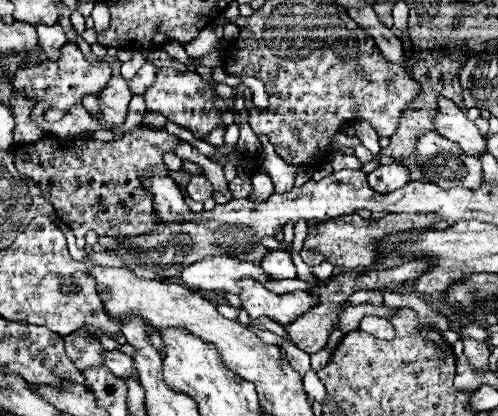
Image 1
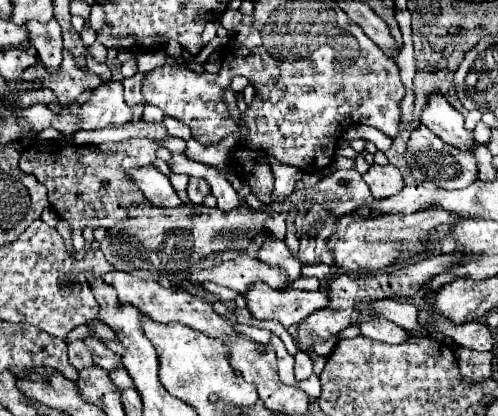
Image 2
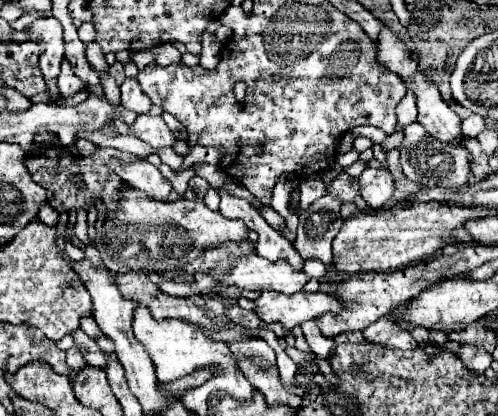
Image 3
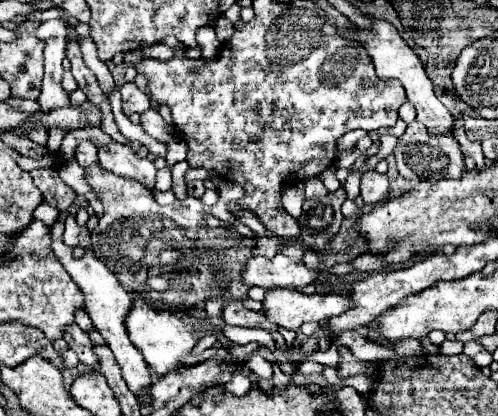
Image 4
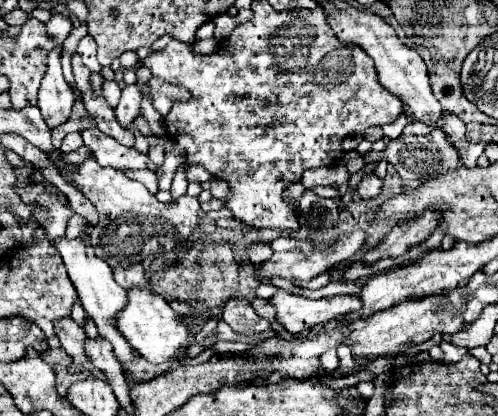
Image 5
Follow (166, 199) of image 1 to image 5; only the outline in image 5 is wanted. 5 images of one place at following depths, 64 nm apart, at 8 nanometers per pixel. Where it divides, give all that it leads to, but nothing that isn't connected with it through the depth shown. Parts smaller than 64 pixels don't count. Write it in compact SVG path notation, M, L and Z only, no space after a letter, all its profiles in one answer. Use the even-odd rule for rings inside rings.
M96 126L86 128L80 132L84 144L94 152L100 166L110 166L116 170L128 168L128 170L140 170L146 168L148 156L138 152L136 148L126 148L118 144L114 138L100 132Z

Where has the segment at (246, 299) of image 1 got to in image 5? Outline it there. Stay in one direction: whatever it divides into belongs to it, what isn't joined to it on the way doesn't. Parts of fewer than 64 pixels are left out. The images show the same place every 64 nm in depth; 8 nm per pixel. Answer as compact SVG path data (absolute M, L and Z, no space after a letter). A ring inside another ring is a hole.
M278 290L278 294L272 298L272 304L278 310L278 322L290 334L300 334L304 328L312 328L316 324L346 316L348 312L360 310L358 296L332 296L308 300L286 290Z

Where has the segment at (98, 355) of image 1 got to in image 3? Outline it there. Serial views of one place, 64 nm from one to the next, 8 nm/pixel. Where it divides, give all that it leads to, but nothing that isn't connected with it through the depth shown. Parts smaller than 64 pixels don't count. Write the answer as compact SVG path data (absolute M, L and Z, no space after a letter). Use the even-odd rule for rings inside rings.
M72 346L72 348L66 352L66 362L68 362L68 366L70 366L72 370L80 370L80 368L86 366L86 362L84 362L84 358L82 358L82 354L80 354L80 350L78 350L76 346Z

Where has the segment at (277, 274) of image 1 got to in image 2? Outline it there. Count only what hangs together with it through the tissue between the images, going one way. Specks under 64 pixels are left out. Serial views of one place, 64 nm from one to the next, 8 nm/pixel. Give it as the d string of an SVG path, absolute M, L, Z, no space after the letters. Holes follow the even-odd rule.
M264 228L264 234L270 236L270 242L264 242L260 252L258 252L258 258L262 262L266 262L268 266L276 266L276 268L282 268L284 272L288 272L288 276L292 280L300 278L300 268L302 268L302 262L298 256L294 256L290 252L290 248L286 246L284 240L276 240L272 232L268 232Z

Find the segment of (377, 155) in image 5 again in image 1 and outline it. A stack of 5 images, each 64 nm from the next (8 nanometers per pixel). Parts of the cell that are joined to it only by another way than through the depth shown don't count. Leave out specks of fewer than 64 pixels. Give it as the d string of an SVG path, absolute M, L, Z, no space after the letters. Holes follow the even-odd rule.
M424 132L416 140L416 166L424 172L426 180L438 184L440 188L448 190L452 186L460 188L478 188L482 184L482 164L478 156L468 156L460 150L458 144L452 144L448 138L440 136L438 132Z

